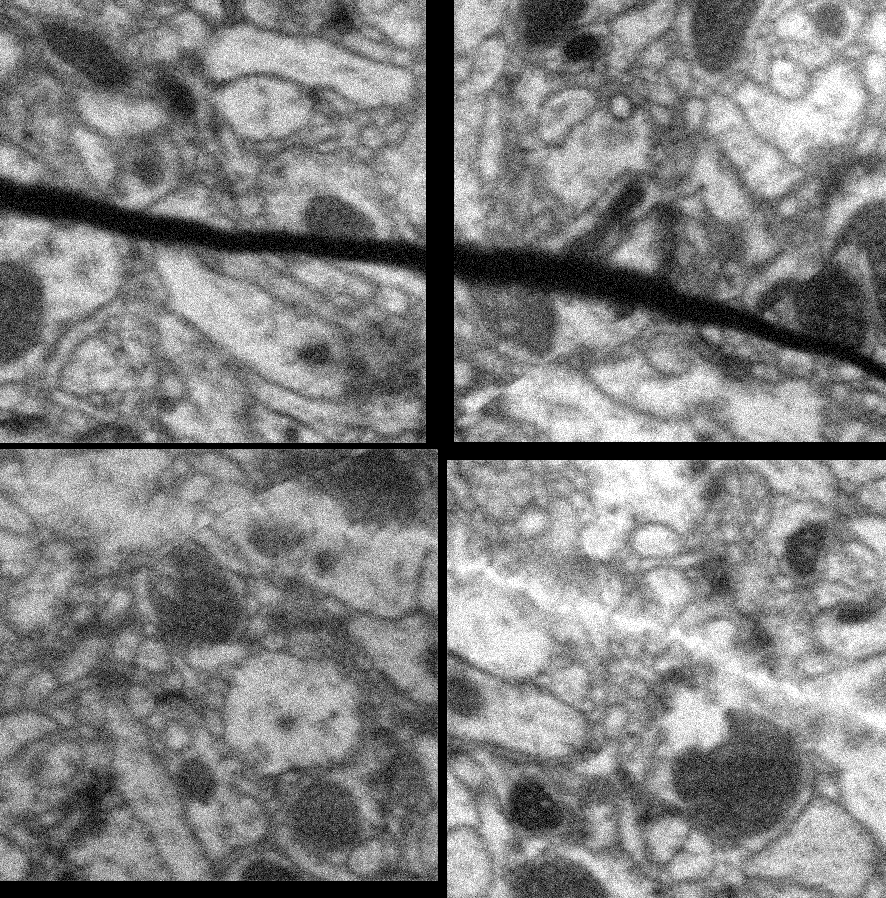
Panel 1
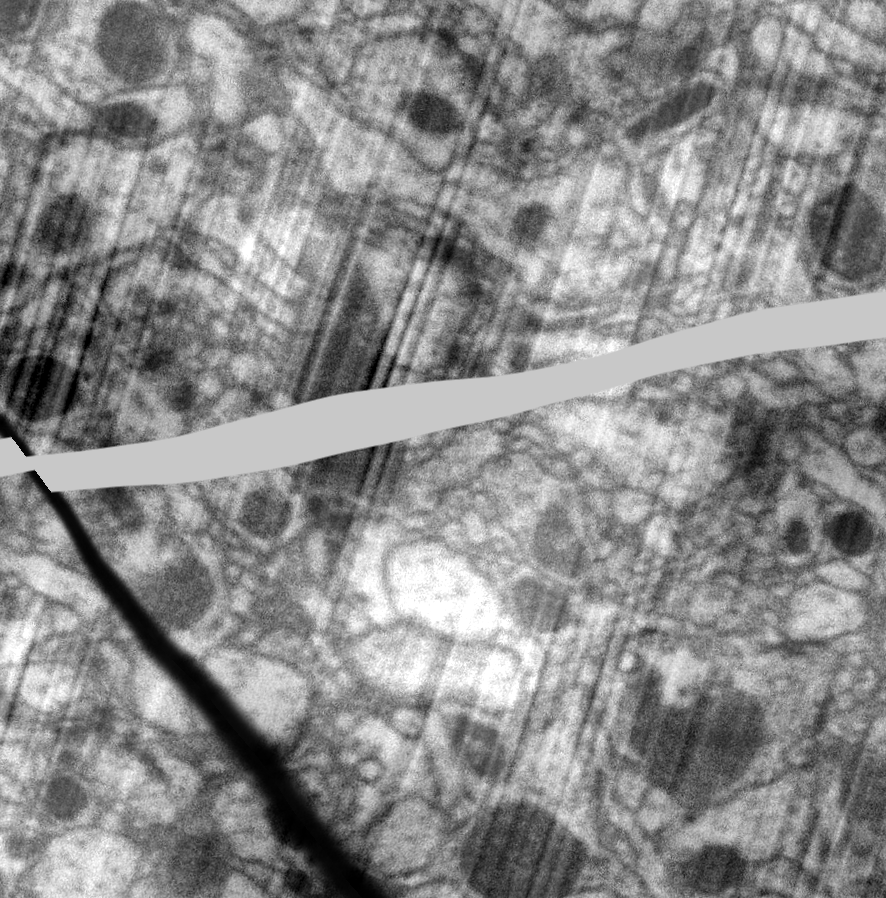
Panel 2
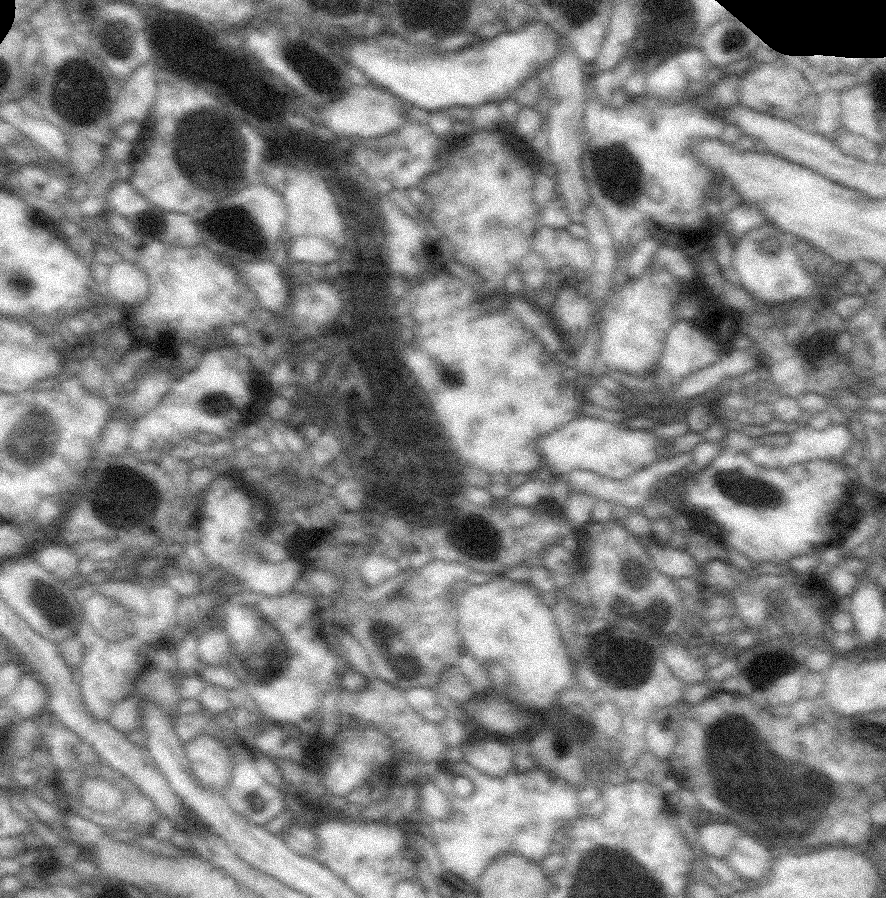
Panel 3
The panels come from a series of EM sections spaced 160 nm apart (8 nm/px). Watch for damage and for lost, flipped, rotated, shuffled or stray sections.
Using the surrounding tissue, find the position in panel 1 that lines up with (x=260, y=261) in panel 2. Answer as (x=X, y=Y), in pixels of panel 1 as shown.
(x=207, y=344)

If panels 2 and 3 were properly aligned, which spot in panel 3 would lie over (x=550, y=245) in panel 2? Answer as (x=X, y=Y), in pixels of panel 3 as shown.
(x=614, y=339)

